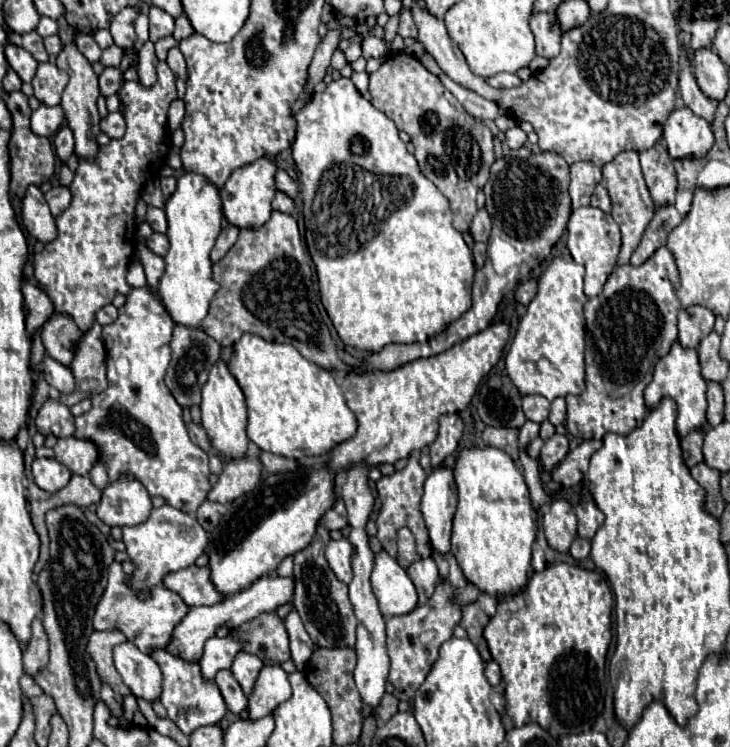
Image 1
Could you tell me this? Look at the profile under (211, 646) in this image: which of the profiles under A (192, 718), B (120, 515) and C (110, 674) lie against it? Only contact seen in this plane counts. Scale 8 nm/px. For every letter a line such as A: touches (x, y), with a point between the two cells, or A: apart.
A: touches (201, 672)
B: apart
C: apart

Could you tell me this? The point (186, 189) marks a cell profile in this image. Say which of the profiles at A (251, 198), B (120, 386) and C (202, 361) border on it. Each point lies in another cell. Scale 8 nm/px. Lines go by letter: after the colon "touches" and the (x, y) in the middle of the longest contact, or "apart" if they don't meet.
A: touches (221, 201)
B: touches (166, 309)
C: touches (186, 325)

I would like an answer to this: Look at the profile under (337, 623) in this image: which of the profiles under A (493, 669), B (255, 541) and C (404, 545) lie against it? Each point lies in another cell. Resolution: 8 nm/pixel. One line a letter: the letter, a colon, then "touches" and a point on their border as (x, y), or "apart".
A: apart
B: touches (308, 543)
C: apart

